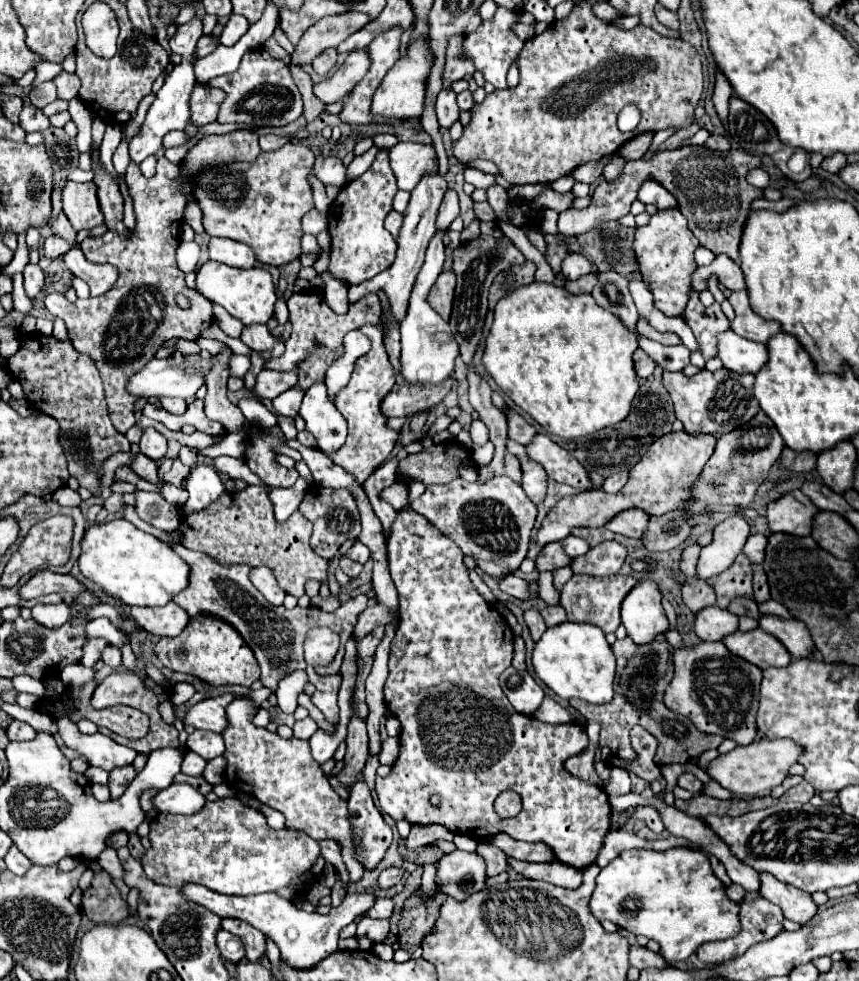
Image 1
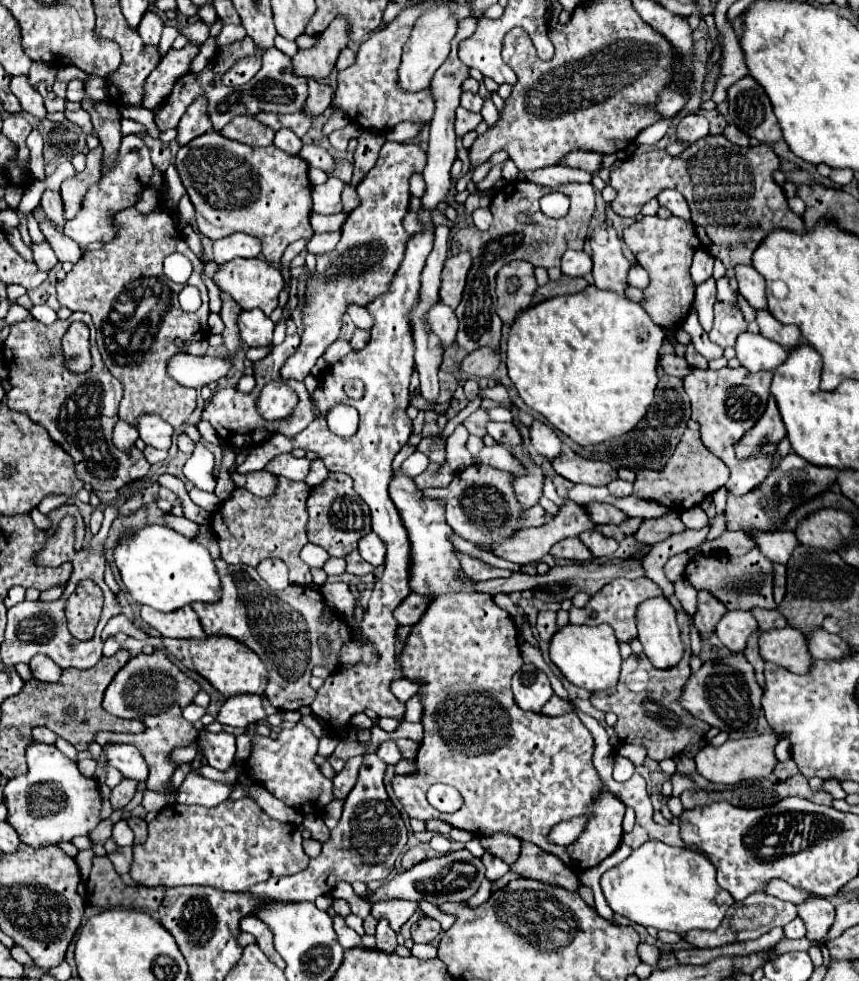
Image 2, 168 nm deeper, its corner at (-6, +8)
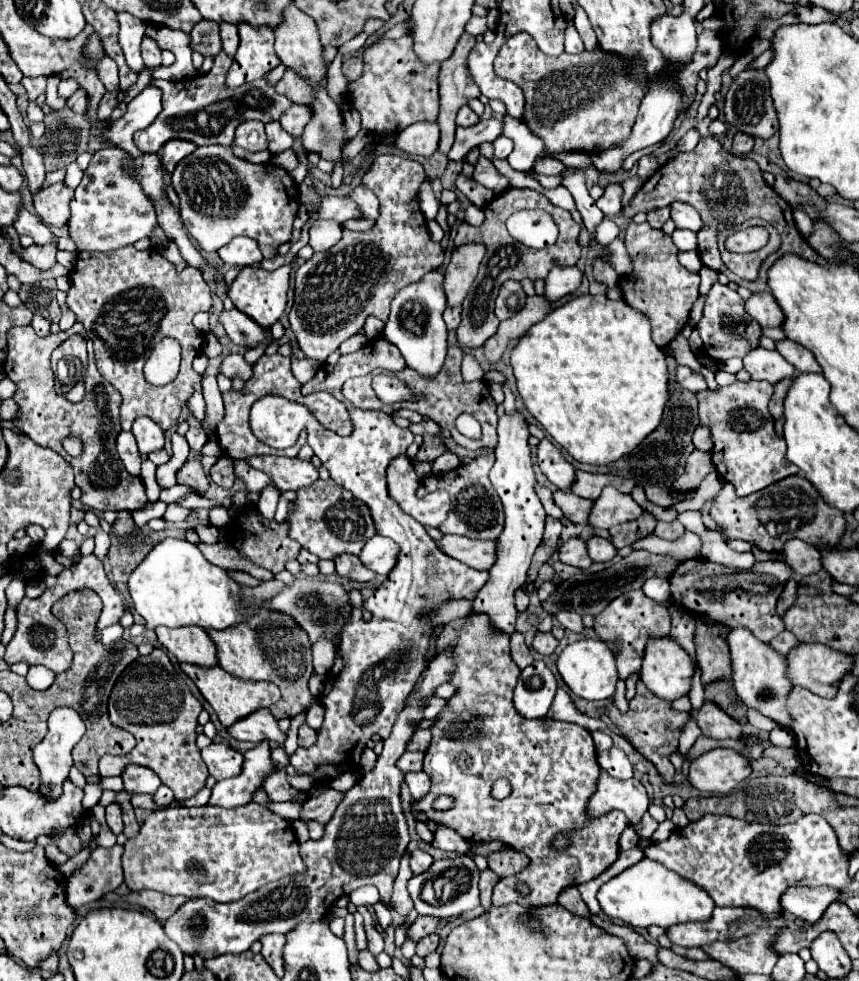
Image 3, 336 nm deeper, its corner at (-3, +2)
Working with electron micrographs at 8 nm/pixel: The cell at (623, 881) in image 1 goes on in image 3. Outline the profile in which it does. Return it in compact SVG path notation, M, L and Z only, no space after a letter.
M643 857L639 863L607 881L599 889L597 899L609 919L619 919L635 929L647 929L651 925L669 929L681 923L707 923L715 909L715 903L699 885L685 881L683 877L679 877L671 869L665 869L665 865L649 857Z

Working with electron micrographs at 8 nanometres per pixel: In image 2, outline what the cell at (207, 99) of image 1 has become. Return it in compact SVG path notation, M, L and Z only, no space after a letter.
M196 99L196 103L192 103L192 107L188 107L188 111L184 113L184 117L180 119L176 131L176 141L178 145L186 145L192 139L196 139L198 135L204 135L210 131L210 123L208 123L208 115L206 115L206 99Z

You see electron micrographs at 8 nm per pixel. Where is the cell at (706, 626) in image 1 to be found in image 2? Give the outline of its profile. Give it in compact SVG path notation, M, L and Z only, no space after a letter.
M728 611L716 625L718 639L732 653L744 653L750 635L758 631L758 623L750 611Z

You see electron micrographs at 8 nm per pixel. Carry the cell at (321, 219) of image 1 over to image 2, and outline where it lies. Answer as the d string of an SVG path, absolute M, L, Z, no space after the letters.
M328 177L326 183L312 187L312 211L330 215L342 211L341 193L344 183L336 177Z

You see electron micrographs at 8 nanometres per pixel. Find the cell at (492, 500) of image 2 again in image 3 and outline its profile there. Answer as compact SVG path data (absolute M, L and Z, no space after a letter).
M487 452L481 457L477 457L473 463L469 465L459 465L457 469L441 475L441 477L425 477L417 489L419 497L425 497L427 493L433 493L437 489L445 489L451 495L451 511L449 517L445 519L443 533L451 533L451 535L461 535L461 537L469 537L469 539L497 539L503 531L503 505L501 499L497 497L495 489L489 483L489 469L495 463L494 452Z

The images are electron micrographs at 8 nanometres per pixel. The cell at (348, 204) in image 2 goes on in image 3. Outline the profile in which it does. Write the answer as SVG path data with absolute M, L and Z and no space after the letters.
M357 187L347 197L357 203L357 207L361 209L363 219L375 219L379 215L379 201L377 201L377 197L369 189Z

